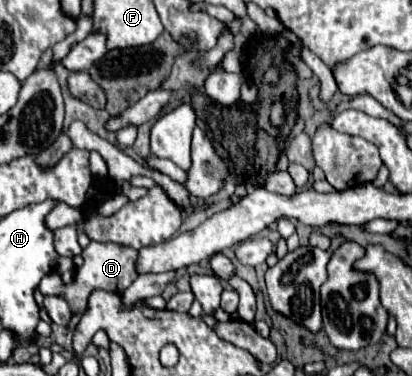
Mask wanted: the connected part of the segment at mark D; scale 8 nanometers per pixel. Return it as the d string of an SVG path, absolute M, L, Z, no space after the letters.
M91 241L85 249L83 249L83 265L75 269L73 279L65 285L59 273L49 273L45 275L45 279L41 279L41 293L43 295L59 295L63 297L73 313L83 315L87 309L87 299L95 289L103 289L103 291L111 291L117 295L123 295L124 290L137 278L138 274L135 270L135 262L138 258L138 251L125 247L125 245L115 245L115 243L97 243Z

